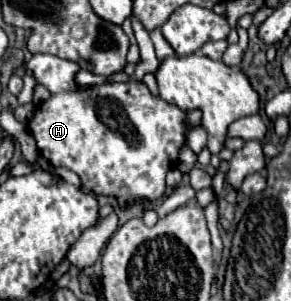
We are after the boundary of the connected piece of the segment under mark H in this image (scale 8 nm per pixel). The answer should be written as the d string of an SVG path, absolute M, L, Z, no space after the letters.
M34 54L32 60L26 64L26 68L32 70L36 82L50 92L50 98L36 108L34 118L28 122L28 128L36 138L40 154L52 166L64 166L76 172L86 190L104 196L116 196L120 202L130 202L138 198L156 200L164 194L166 190L164 176L176 164L178 150L186 142L186 120L190 120L194 126L200 124L200 112L188 114L164 102L162 98L152 96L144 82L130 80L130 82L102 84L80 90L80 86L74 80L78 74L78 64L62 60L52 54Z

